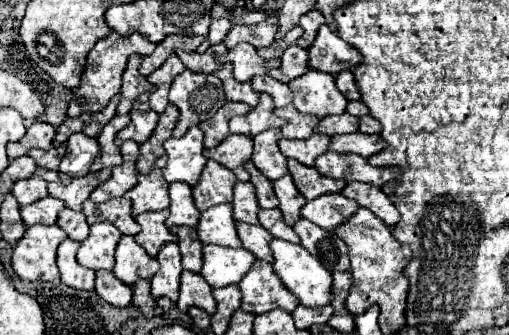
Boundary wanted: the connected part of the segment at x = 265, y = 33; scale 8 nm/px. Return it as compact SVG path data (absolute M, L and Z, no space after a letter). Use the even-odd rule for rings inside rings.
M260 22L254 26L238 26L234 24L230 28L230 32L224 38L226 48L234 48L238 42L248 42L252 46L268 46L274 42L278 26L276 24L268 24L268 22Z

